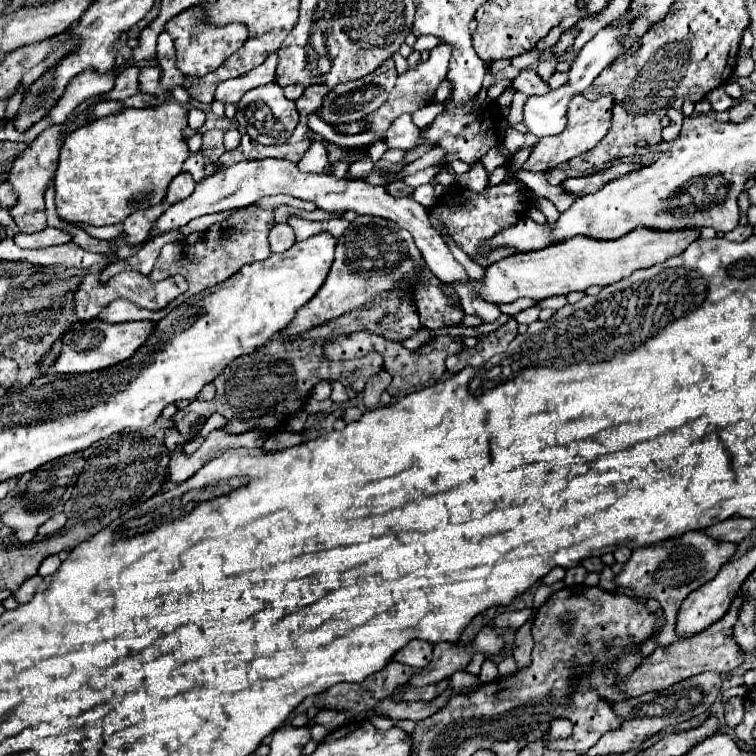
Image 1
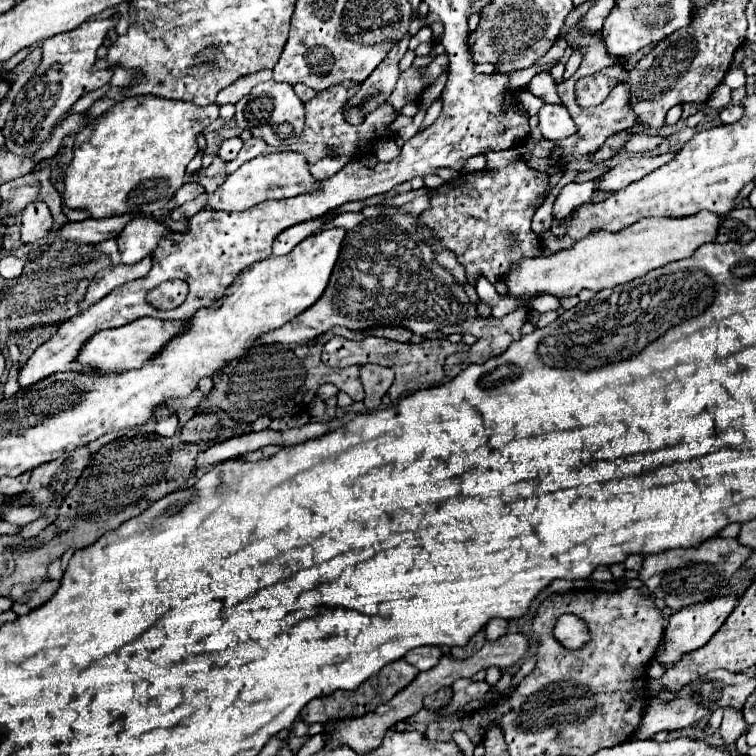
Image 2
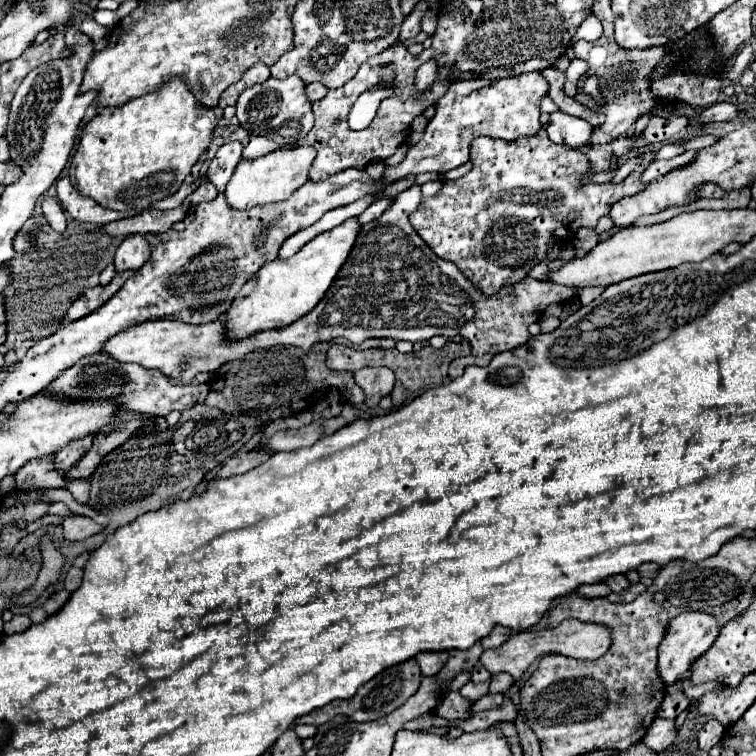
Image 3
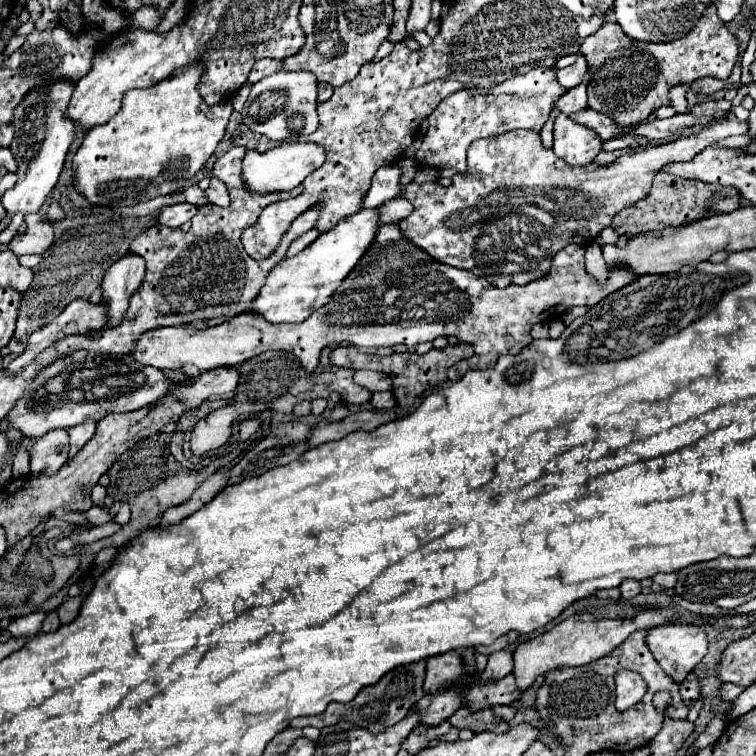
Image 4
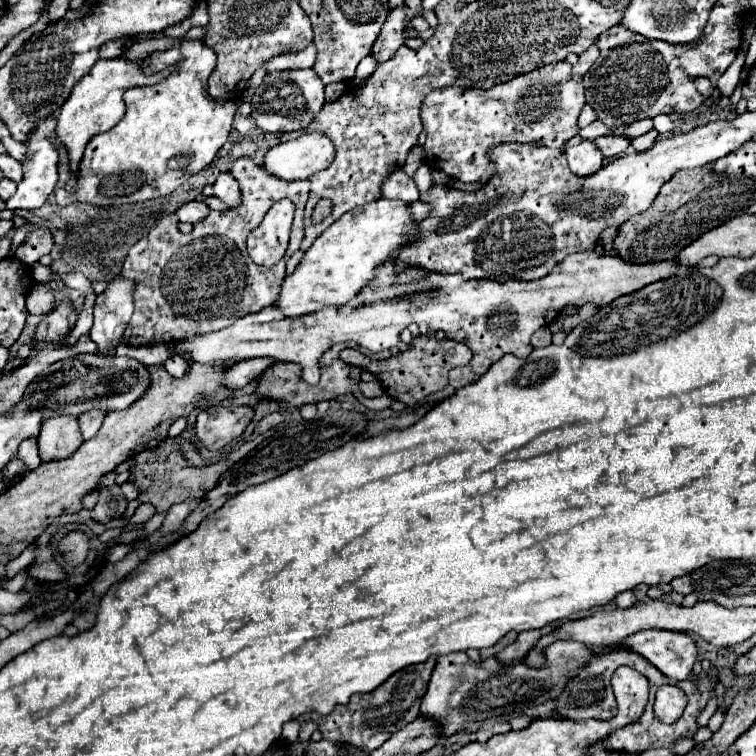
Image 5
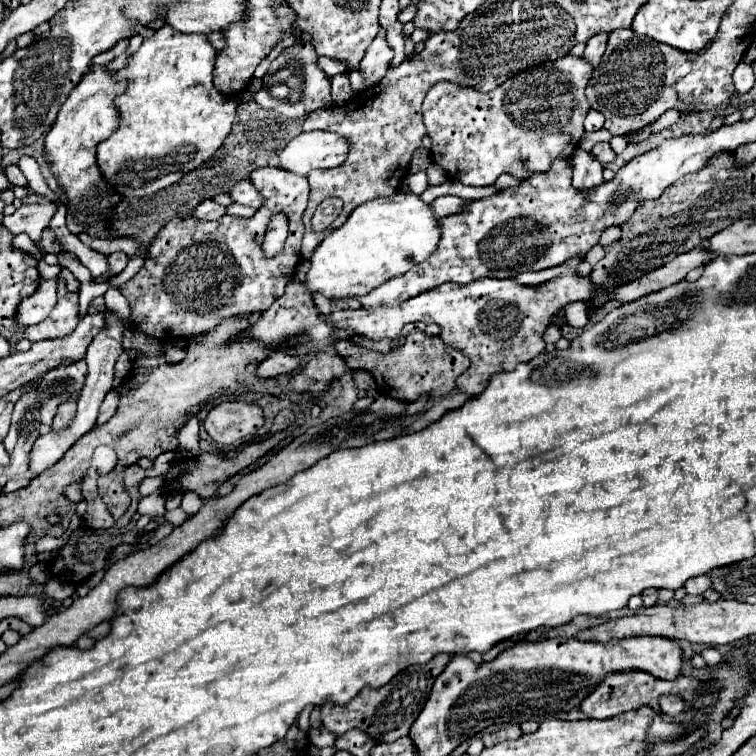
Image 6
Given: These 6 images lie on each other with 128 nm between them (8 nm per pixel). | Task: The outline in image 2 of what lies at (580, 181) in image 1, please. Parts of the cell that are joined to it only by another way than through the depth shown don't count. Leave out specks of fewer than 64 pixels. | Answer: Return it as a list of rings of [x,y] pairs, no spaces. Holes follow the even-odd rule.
[[[660,154],[660,156],[638,156],[638,158],[626,158],[618,162],[614,168],[606,170],[602,176],[596,178],[596,190],[600,192],[616,192],[624,186],[628,186],[634,180],[644,178],[648,172],[656,170],[658,166],[672,160],[672,154]]]

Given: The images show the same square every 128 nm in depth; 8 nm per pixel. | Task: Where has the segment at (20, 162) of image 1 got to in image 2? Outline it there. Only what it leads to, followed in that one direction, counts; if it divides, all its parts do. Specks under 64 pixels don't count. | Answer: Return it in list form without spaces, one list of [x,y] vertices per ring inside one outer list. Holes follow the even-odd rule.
[[[30,202],[22,212],[22,242],[34,244],[46,238],[52,230],[52,216],[44,202]]]

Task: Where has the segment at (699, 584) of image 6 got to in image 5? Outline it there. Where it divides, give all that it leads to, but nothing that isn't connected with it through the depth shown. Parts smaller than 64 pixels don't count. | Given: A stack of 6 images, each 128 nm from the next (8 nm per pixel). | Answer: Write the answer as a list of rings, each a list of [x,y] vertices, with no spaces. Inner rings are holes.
[[[680,576],[680,578],[674,578],[670,582],[672,590],[678,592],[678,594],[690,594],[692,592],[692,586],[690,586],[690,576]]]

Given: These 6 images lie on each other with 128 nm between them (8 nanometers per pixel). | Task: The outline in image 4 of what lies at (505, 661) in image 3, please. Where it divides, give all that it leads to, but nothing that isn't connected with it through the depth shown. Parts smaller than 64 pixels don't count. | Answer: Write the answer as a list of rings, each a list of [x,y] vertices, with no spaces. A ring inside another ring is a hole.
[[[642,610],[634,618],[628,618],[628,620],[600,620],[600,618],[594,618],[592,614],[570,616],[570,618],[562,620],[560,624],[556,624],[552,630],[536,636],[536,638],[530,638],[530,640],[526,640],[522,644],[518,644],[518,648],[512,654],[512,658],[514,658],[512,674],[516,676],[518,690],[526,690],[538,676],[546,674],[552,668],[590,664],[590,662],[610,654],[634,630],[654,628],[654,626],[672,622],[674,616],[676,614],[668,612],[668,610]]]

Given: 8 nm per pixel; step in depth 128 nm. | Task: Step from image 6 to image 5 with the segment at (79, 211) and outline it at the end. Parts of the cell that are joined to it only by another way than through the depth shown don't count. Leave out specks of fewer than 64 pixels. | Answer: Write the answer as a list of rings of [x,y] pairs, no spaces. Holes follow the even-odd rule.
[[[110,58],[110,60],[96,60],[96,64],[92,66],[92,70],[74,86],[70,98],[64,102],[64,106],[60,108],[58,114],[58,128],[56,134],[58,138],[66,144],[68,154],[70,154],[70,168],[72,172],[76,172],[78,164],[80,164],[80,156],[84,154],[84,148],[88,144],[88,140],[100,132],[106,132],[108,128],[112,128],[120,116],[124,116],[124,100],[122,94],[128,88],[136,88],[136,86],[154,86],[158,82],[162,82],[174,68],[168,66],[160,72],[152,72],[146,74],[142,68],[144,60],[128,60],[128,58]]]

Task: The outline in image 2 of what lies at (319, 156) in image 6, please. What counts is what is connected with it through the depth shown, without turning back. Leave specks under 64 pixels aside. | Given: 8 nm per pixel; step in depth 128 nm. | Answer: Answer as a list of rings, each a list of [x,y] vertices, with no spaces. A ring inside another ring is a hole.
[[[270,152],[270,154],[260,154],[248,162],[244,162],[234,174],[226,178],[224,184],[220,184],[214,192],[204,192],[196,200],[182,204],[172,210],[170,218],[176,222],[188,222],[200,208],[212,208],[212,210],[226,210],[226,212],[240,212],[246,208],[252,208],[252,204],[260,204],[264,200],[272,198],[290,198],[290,196],[300,196],[304,192],[312,192],[318,188],[318,180],[308,172],[304,156],[298,152]]]

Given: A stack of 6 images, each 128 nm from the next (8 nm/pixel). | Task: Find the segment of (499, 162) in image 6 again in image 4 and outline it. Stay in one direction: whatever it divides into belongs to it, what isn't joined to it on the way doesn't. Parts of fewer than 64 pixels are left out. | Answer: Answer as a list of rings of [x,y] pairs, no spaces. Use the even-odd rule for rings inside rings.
[[[532,68],[526,74],[512,76],[506,82],[498,84],[494,92],[482,88],[458,90],[452,96],[444,98],[438,108],[428,116],[430,126],[414,160],[420,166],[454,168],[456,172],[464,174],[466,150],[476,138],[498,136],[516,128],[540,132],[544,122],[548,120],[550,110],[554,108],[556,98],[560,98],[564,92],[566,88],[560,88],[560,84],[556,82],[556,68]]]

